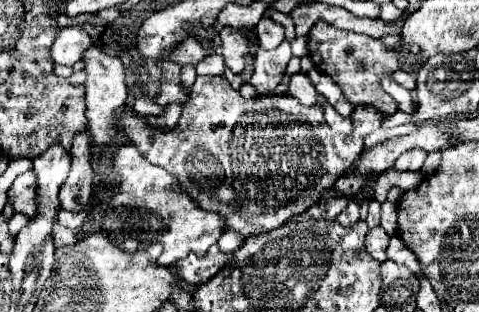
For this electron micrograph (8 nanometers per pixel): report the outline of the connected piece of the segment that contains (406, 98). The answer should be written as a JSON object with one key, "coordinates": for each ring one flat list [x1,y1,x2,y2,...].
{"coordinates":[[382,77,380,81,382,89,394,97,394,101,398,103,398,109,406,111,406,113,414,113,414,101,412,101,412,93,404,87,400,87,398,83,394,83,390,77]]}

